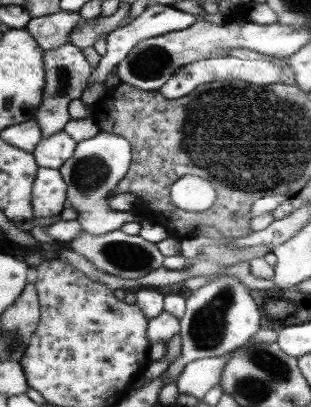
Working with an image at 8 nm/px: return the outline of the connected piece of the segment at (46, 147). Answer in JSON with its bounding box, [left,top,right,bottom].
[34,131,77,170]

